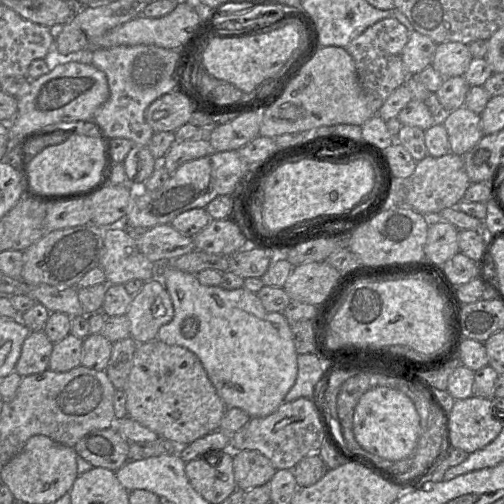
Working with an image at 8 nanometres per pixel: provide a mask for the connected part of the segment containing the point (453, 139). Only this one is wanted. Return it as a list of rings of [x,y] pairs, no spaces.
[[[464,105],[445,113],[438,120],[441,120],[447,131],[450,152],[457,155],[464,155],[484,135],[481,129],[480,115]]]

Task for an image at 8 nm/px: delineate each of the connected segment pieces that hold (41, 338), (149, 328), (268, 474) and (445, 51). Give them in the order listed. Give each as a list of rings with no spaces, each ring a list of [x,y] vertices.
[[[31,331],[24,340],[15,371],[24,377],[49,369],[53,345],[44,331]]]
[[[160,278],[146,281],[132,298],[126,316],[130,322],[130,336],[142,344],[158,339],[159,329],[174,316],[174,307]]]
[[[256,450],[233,451],[237,488],[249,489],[269,483],[277,471],[271,461]]]
[[[445,42],[437,44],[431,65],[443,78],[463,76],[472,59],[467,45]]]

